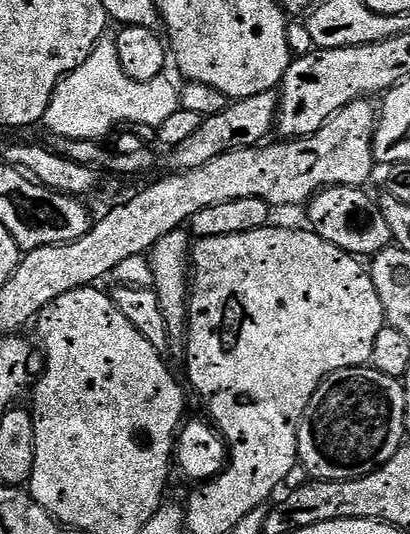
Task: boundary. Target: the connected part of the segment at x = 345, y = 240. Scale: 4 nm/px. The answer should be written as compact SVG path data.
M349 186L325 188L316 192L305 208L307 220L311 223L308 224L310 231L356 258L373 258L392 247L389 222L385 222L385 214L381 214L376 197L366 196L365 193L363 188Z

